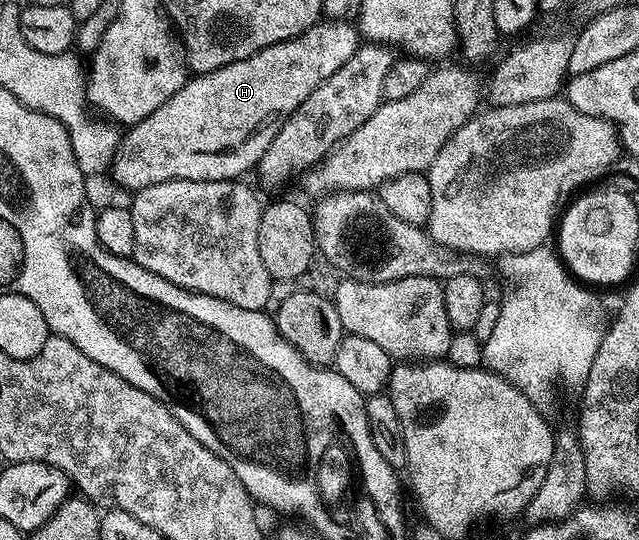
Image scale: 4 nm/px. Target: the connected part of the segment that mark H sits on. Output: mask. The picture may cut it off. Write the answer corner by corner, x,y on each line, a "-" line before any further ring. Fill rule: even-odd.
322,19
298,37
268,45
247,59
227,63
227,67
190,76
185,85
175,91
167,103
163,103
163,107
155,107
147,119
124,130
111,164
114,179
128,191
136,191
168,181
232,181
244,178
248,169
256,170
260,166
267,147
271,147
271,139
279,135
279,127
287,123
299,103
303,103
315,87
331,79
331,75
335,75
351,55
355,55
359,29
356,24
349,24
353,23

